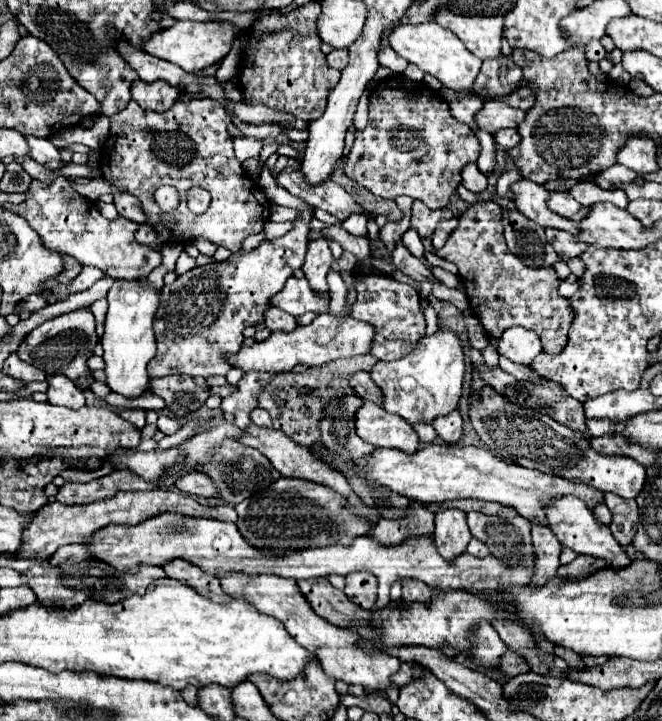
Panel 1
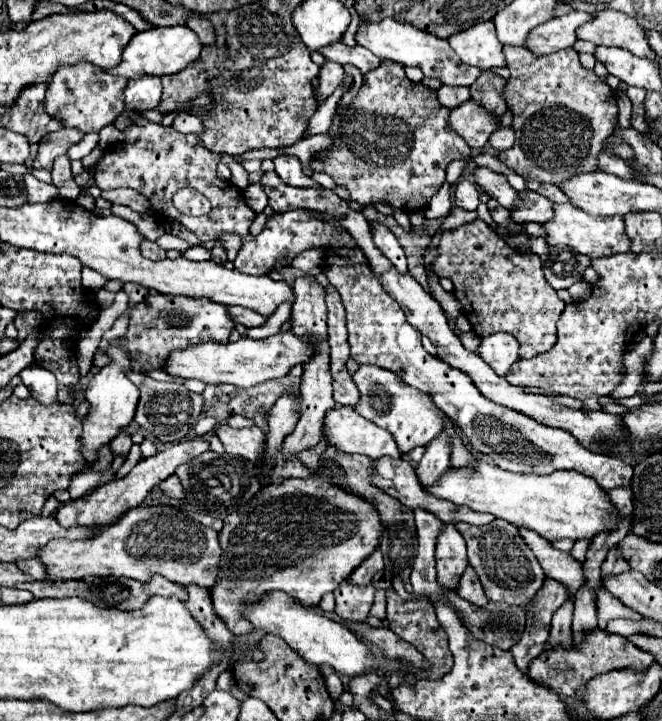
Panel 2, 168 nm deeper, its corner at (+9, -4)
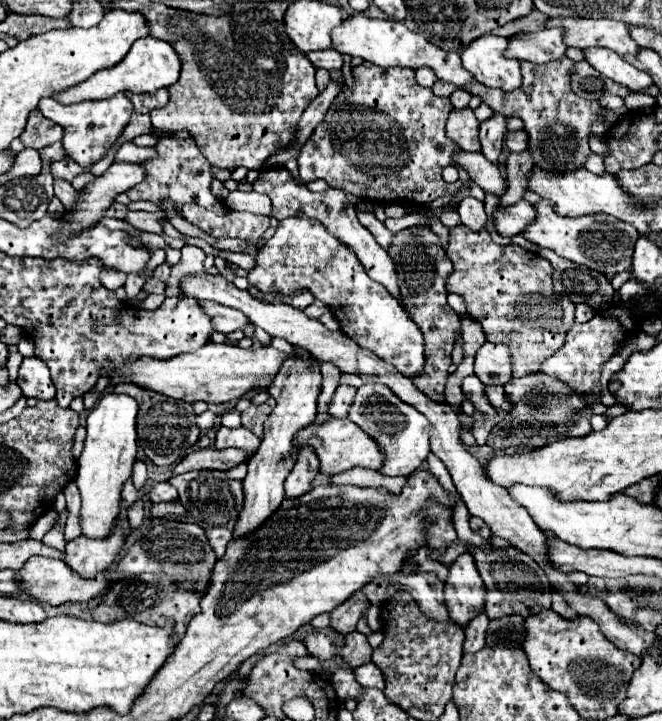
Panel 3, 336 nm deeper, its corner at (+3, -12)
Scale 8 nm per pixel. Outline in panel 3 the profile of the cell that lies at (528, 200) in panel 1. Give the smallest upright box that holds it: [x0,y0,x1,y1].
[454,152,506,198]

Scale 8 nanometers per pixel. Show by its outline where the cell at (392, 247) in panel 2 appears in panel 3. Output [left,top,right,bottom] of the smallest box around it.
[358,212,394,248]

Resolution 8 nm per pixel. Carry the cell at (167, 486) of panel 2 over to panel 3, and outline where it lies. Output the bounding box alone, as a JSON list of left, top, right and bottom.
[150,482,178,502]

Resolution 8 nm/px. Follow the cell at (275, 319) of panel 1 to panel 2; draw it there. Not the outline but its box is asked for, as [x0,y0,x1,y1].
[228,306,266,328]

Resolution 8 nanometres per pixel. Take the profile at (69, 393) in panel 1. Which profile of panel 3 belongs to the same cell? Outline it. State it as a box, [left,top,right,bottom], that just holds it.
[18,356,56,400]

